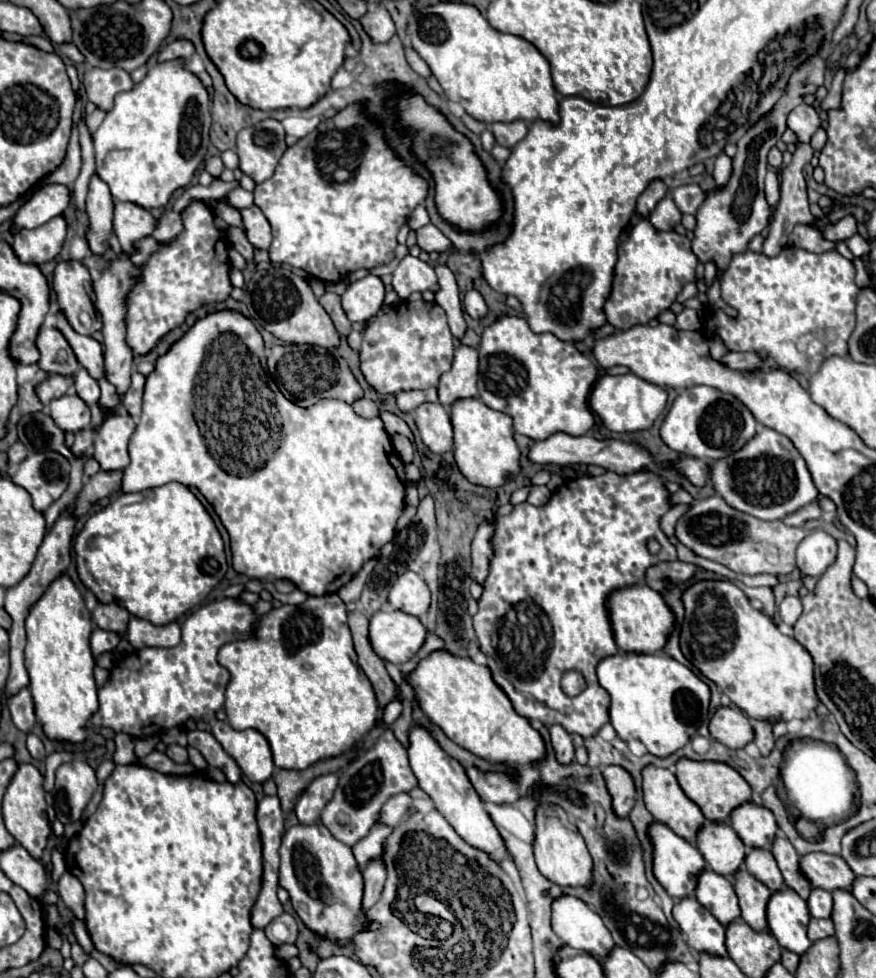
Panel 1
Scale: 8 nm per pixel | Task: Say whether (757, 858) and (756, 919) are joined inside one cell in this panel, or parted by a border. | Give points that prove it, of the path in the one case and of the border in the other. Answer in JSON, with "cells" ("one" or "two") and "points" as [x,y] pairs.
{"cells":"two","points":[[744,867],[750,875],[753,875],[773,892]]}

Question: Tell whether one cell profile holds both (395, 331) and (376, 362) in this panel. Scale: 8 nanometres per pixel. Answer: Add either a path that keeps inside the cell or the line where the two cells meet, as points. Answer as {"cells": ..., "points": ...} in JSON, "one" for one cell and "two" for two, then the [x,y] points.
{"cells":"one","points":[[384,349]]}

